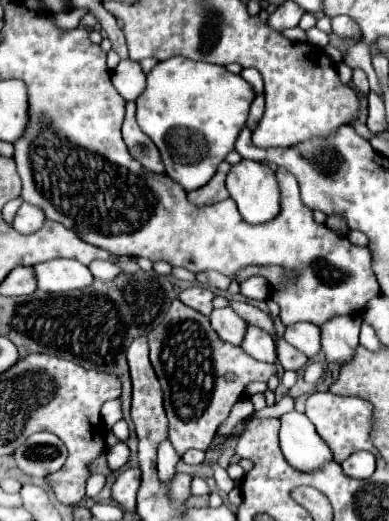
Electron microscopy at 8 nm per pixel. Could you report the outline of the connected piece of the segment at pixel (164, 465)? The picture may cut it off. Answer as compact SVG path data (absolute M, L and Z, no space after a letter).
M168 440L158 446L158 476L160 476L160 482L168 484L174 478L178 460L180 460L180 456L176 454L176 450L172 448L172 444Z

